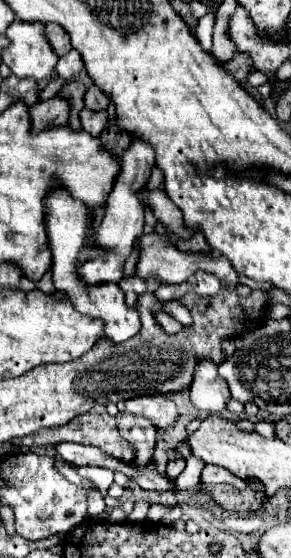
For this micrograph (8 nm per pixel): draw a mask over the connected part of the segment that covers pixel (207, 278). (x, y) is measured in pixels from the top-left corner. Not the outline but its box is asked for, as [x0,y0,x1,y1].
[196,272,220,296]

